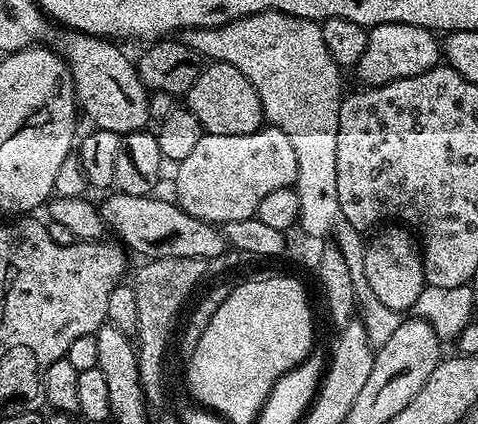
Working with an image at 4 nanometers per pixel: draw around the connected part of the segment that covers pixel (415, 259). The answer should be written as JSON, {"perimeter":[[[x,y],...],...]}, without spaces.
{"perimeter":[[[388,225],[378,232],[375,232],[372,235],[375,236],[371,236],[367,242],[364,259],[365,279],[368,281],[369,289],[380,303],[397,313],[407,312],[413,308],[426,286],[417,238],[400,225]]]}

